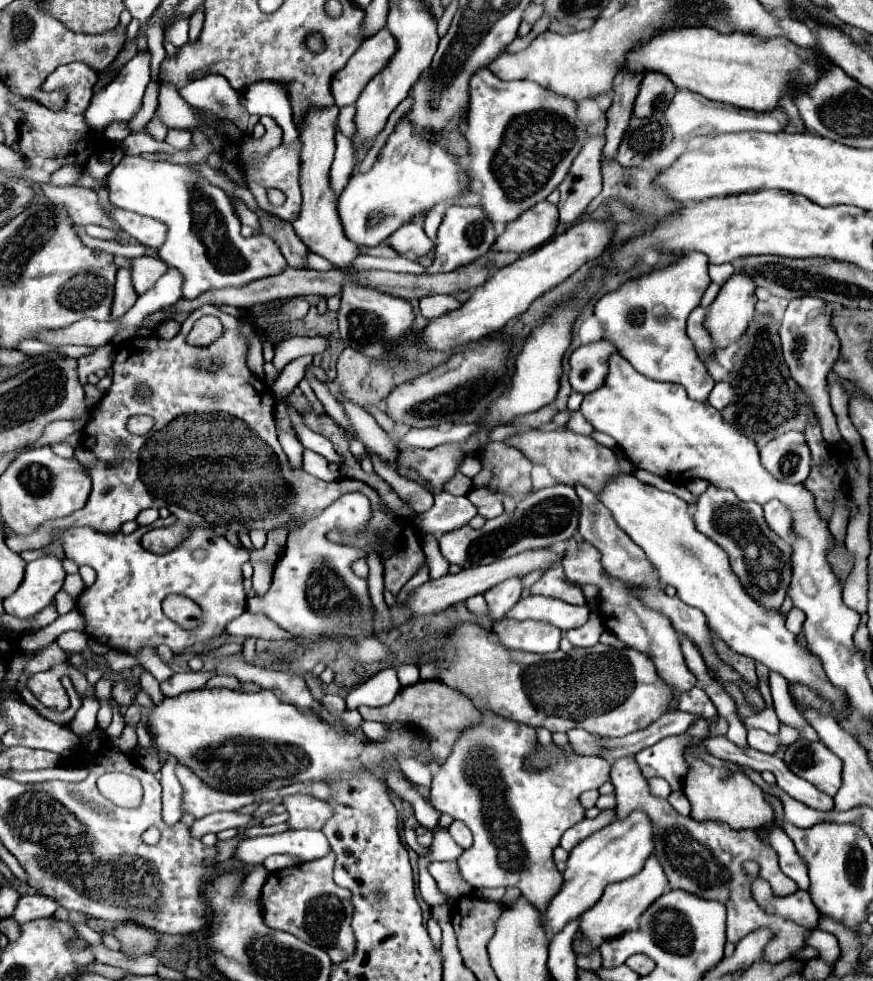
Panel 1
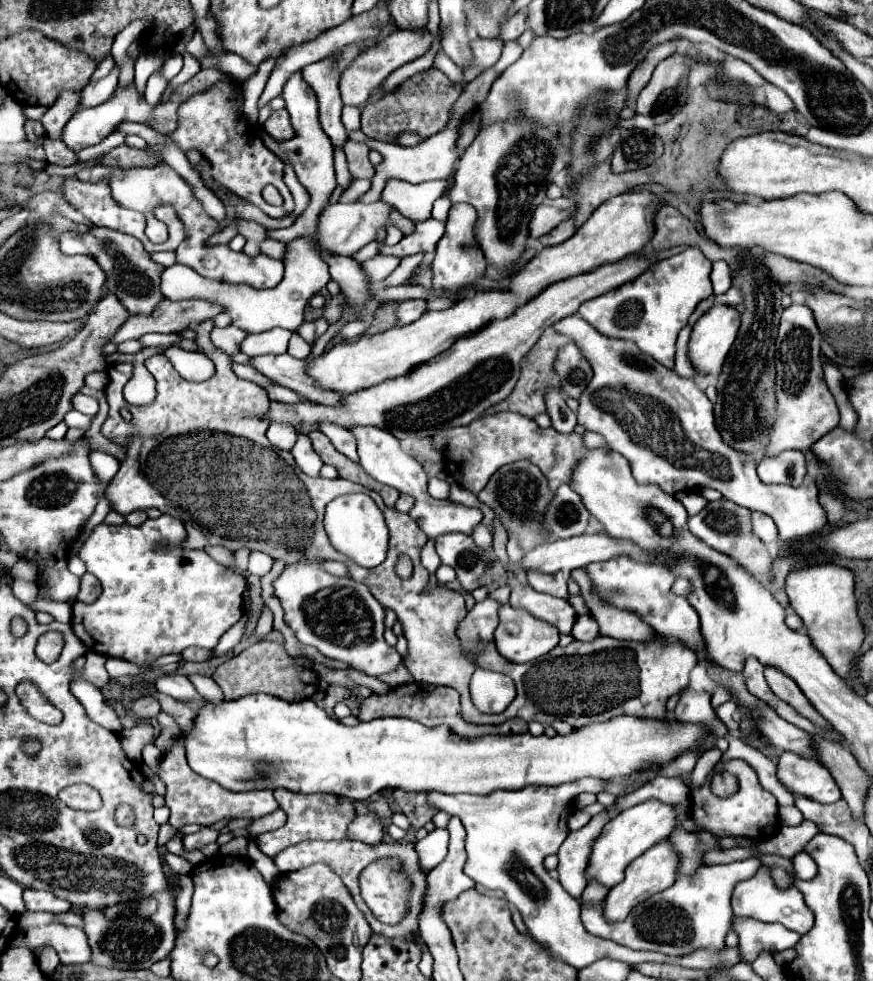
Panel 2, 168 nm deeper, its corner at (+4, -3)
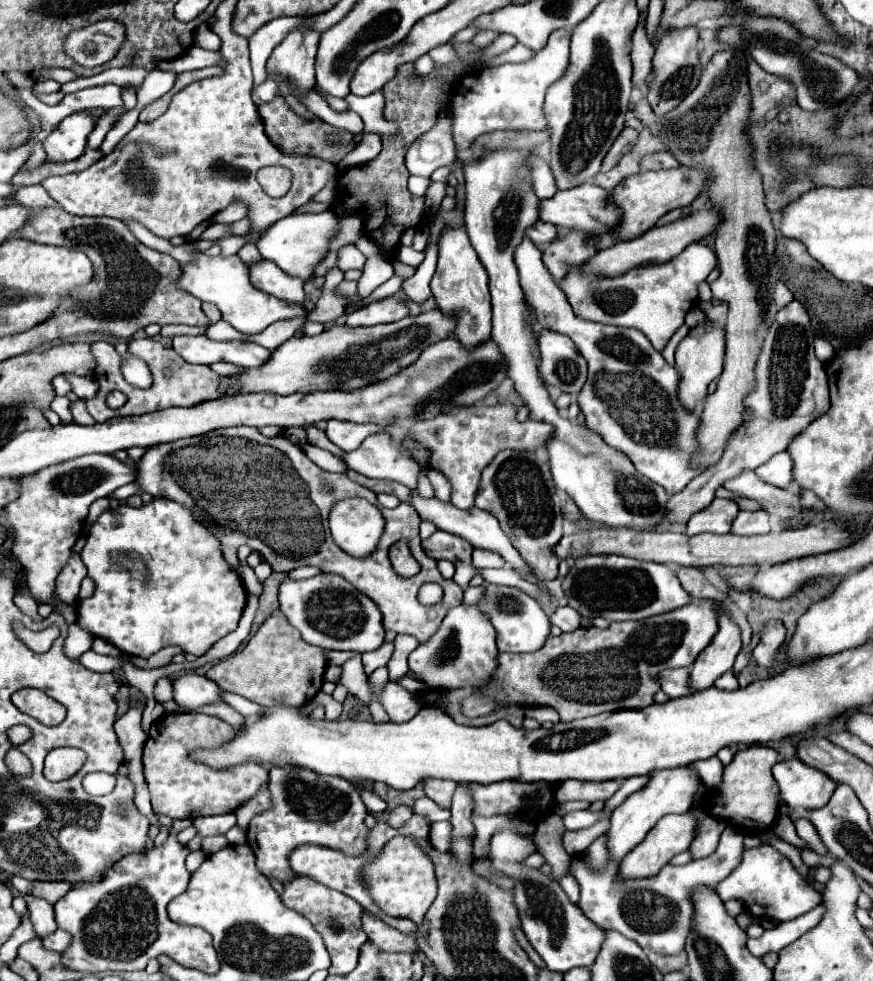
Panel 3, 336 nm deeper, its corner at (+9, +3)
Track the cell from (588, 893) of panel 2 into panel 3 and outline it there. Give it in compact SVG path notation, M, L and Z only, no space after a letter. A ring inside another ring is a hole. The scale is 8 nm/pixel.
M601 835L597 837L591 847L585 851L585 857L587 857L587 865L593 869L593 871L601 871L609 859L609 851L607 851L607 835Z

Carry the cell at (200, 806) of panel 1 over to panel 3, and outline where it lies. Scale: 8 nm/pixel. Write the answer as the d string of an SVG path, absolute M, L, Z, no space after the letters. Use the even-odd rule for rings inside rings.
M165 713L155 719L143 753L145 779L151 791L153 813L167 815L171 819L193 819L199 815L233 813L237 807L249 801L259 791L259 787L269 781L267 769L263 765L247 761L243 765L217 771L189 757L189 751L201 747L215 749L229 743L233 737L235 729L231 725L219 717L203 713Z

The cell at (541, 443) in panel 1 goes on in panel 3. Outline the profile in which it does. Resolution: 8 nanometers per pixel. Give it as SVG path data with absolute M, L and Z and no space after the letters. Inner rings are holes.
M483 405L455 407L445 415L439 413L433 419L417 419L409 427L409 439L419 447L429 451L429 467L443 473L451 483L451 503L457 509L471 509L475 505L475 495L481 479L481 471L491 463L491 459L503 449L535 451L545 445L551 437L549 423L535 423L527 419L519 423L515 419L515 409L509 405Z

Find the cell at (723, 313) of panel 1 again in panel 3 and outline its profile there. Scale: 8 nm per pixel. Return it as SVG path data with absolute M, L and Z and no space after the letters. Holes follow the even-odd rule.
M707 323L691 329L675 353L675 369L681 375L677 389L679 403L685 409L695 411L699 403L707 397L709 383L721 375L721 367L723 367L723 329L717 323Z

